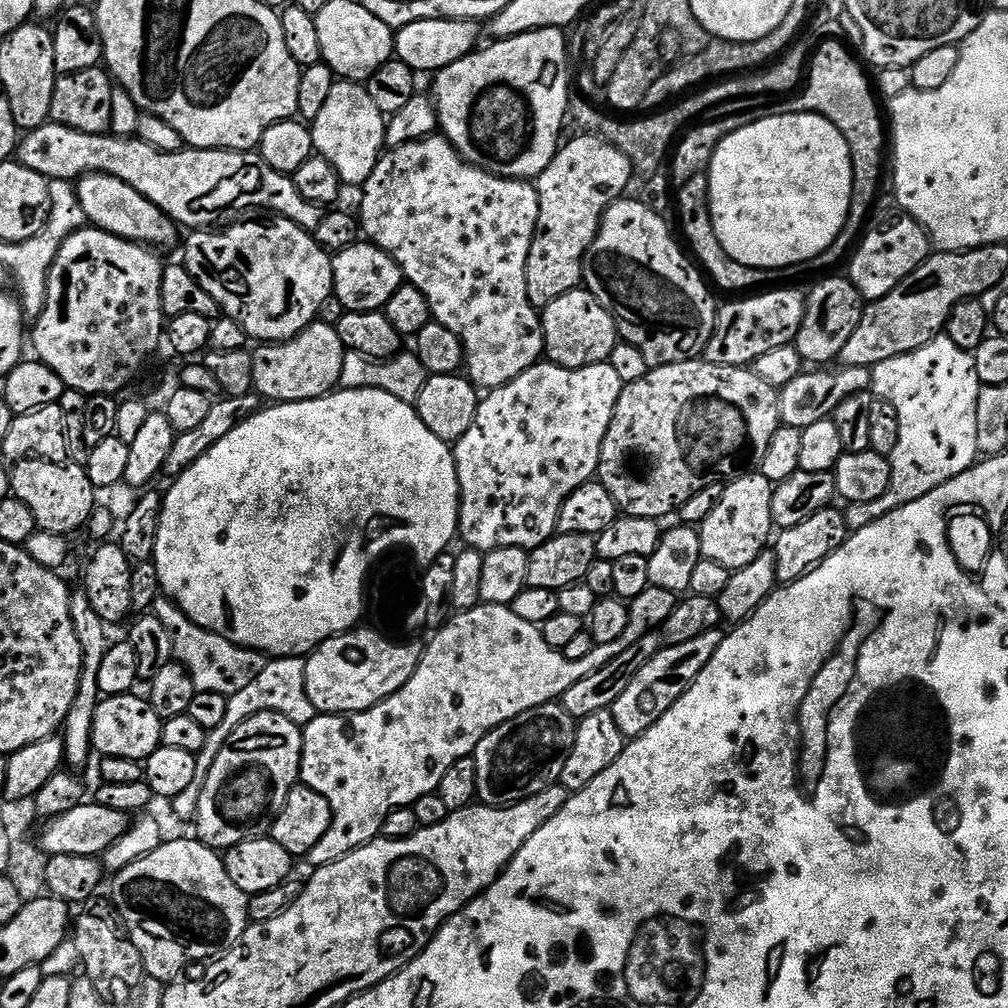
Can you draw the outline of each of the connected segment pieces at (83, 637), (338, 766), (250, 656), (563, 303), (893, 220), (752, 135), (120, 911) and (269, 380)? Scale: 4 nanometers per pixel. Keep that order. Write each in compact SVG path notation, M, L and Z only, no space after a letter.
M76 594L72 597L72 621L74 622L74 634L78 634L78 646L82 646L82 658L84 659L84 672L78 682L78 694L74 698L74 706L70 706L70 714L66 714L62 729L64 742L64 759L73 769L80 768L88 760L88 755L93 755L92 727L94 726L94 714L100 705L102 693L98 686L98 669L102 666L102 658L106 658L106 650L110 643L109 629L102 618L94 614L87 596Z
M649 586L638 594L638 598L631 600L630 622L626 622L623 634L615 642L593 646L586 658L577 660L566 658L563 651L551 648L546 638L542 638L539 627L518 618L509 605L481 602L465 612L457 611L456 617L429 642L428 648L426 644L420 665L392 696L370 710L349 712L347 716L318 714L309 724L303 725L299 783L310 790L318 790L318 794L330 802L332 811L330 830L326 830L322 842L308 852L307 863L312 863L313 869L333 864L354 849L377 839L393 808L411 808L418 798L436 792L446 770L450 770L458 758L473 755L478 742L482 742L490 730L502 726L502 722L510 722L510 718L518 718L518 714L526 710L534 710L534 706L559 701L574 682L582 682L586 674L606 666L606 662L618 658L622 650L630 650L630 646L647 632L663 629L677 603L677 593Z
M157 600L154 614L170 630L172 650L175 659L184 665L184 669L194 678L197 692L222 694L229 697L238 694L238 690L250 686L258 674L262 674L266 663L265 653L255 652L253 648L243 648L202 626L198 626L172 600Z
M573 290L551 300L542 309L544 350L547 359L563 368L585 368L603 364L618 342L616 323L611 312L600 305L587 290Z
M899 215L884 216L873 228L871 225L863 233L858 247L851 253L850 279L865 301L886 298L886 294L890 294L894 286L898 286L904 278L913 274L914 270L918 270L930 255L930 241L926 229L912 216Z
M791 112L781 116L771 114L761 115L753 124L742 126L734 130L725 140L716 147L716 153L712 159L712 164L707 170L708 178L708 205L712 211L712 221L714 222L714 234L718 234L718 242L722 242L722 250L734 258L734 262L742 262L742 266L751 268L785 268L795 264L805 264L810 262L810 258L818 258L842 234L842 226L846 226L846 218L850 214L850 202L852 201L852 181L854 179L854 169L852 166L852 151L842 138L838 126L830 122L824 116L819 116L813 112Z
M191 839L172 840L169 844L168 841L162 842L153 852L146 854L142 858L138 858L132 864L127 864L122 871L115 873L111 877L112 892L110 892L110 899L111 905L115 909L115 915L122 921L122 928L124 922L124 928L128 931L129 936L127 939L137 948L141 955L145 973L156 982L172 982L177 978L183 977L185 975L183 972L195 960L208 962L217 956L223 956L228 949L233 948L240 941L242 934L247 930L250 923L248 918L248 897L244 895L242 890L238 890L238 886L234 886L234 881L230 878L230 874L226 874L226 866L224 865L221 853L215 848L207 848L205 844L200 843L199 839Z
M331 323L311 324L306 331L299 332L293 340L264 342L257 348L260 349L252 352L254 362L252 386L265 401L313 400L328 395L340 383L346 349Z

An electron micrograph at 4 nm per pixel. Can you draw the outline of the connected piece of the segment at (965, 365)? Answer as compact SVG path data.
M947 334L936 336L926 346L898 358L886 358L872 370L871 391L889 400L898 410L898 446L891 454L890 486L874 502L848 504L844 517L852 532L862 530L886 514L930 494L938 486L958 478L977 463L978 394L982 387L975 372L972 352L954 346Z

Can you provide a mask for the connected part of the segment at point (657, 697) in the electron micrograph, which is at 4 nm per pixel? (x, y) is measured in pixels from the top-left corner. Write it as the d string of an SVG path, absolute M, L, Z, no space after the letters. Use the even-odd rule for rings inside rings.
M715 628L706 634L698 634L698 638L690 638L690 642L661 647L660 652L654 654L654 658L650 658L650 662L646 662L638 674L634 674L634 682L622 690L622 698L618 698L610 709L614 722L618 722L618 730L622 730L625 738L635 738L650 730L650 726L654 726L654 722L658 722L658 718L662 718L662 714L666 714L666 710L670 710L670 706L674 706L674 702L686 694L698 674L702 674L706 662L714 658L724 638L725 633Z

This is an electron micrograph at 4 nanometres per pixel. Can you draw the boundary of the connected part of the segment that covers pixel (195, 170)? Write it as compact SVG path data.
M51 122L25 131L19 137L14 153L15 159L22 166L26 166L30 170L34 170L38 174L42 174L45 180L51 182L53 180L67 180L69 182L79 181L82 176L89 176L92 172L101 172L107 176L114 178L122 178L122 182L126 182L130 186L134 186L134 190L138 190L138 194L142 194L150 202L154 202L154 206L158 206L170 219L175 220L177 225L188 227L188 230L208 230L216 224L219 220L227 221L228 215L231 212L240 212L236 214L244 214L247 208L260 208L256 210L267 210L269 213L277 216L285 216L287 220L293 220L299 228L305 228L306 231L315 233L318 222L322 222L325 214L325 209L321 205L310 202L306 198L302 198L302 194L298 194L298 186L292 181L291 175L274 170L265 160L260 157L259 151L253 150L251 152L230 152L222 148L189 148L185 147L181 152L163 152L162 150L154 150L154 146L146 146L146 142L142 142L138 138L129 138L127 136L117 136L115 134L86 134L82 130L70 130L70 126L62 126L61 124L53 124Z

